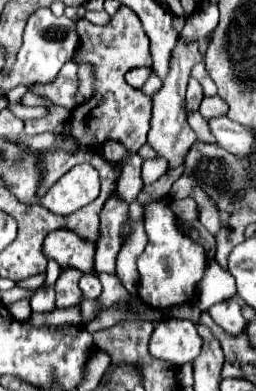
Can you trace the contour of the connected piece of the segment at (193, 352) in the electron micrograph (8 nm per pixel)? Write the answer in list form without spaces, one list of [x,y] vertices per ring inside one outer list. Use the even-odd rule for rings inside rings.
[[[169,317],[155,325],[149,351],[153,357],[181,367],[185,363],[193,363],[199,357],[201,347],[203,339],[191,321]]]

